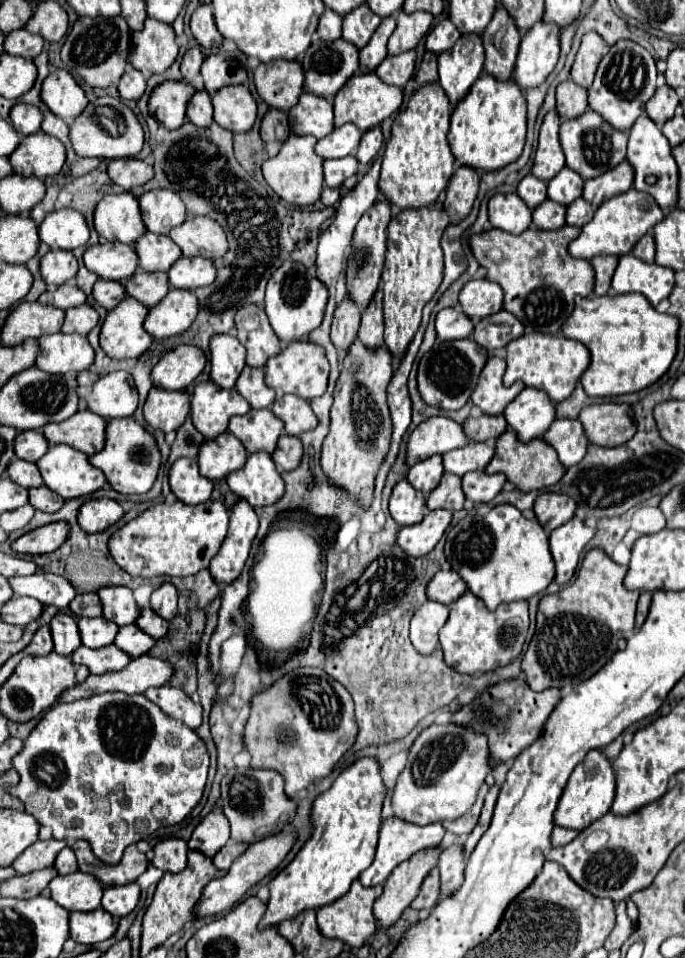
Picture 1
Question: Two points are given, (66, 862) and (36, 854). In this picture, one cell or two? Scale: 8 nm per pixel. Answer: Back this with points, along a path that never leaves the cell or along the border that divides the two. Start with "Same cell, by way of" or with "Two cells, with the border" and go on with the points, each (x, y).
Two cells, with the border (53, 867), (54, 862), (56, 861), (56, 856), (58, 856), (58, 854), (66, 846), (69, 846)

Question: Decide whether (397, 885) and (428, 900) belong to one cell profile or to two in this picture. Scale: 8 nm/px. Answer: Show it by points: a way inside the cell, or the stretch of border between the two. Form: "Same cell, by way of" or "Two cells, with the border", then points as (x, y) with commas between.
Two cells, with the border (410, 907), (410, 904), (416, 899), (416, 896), (418, 896), (419, 894), (424, 878), (428, 876), (430, 870), (433, 870), (435, 867), (437, 867)

